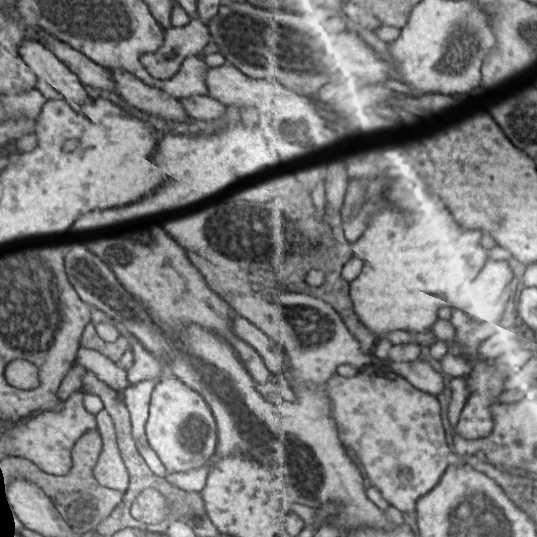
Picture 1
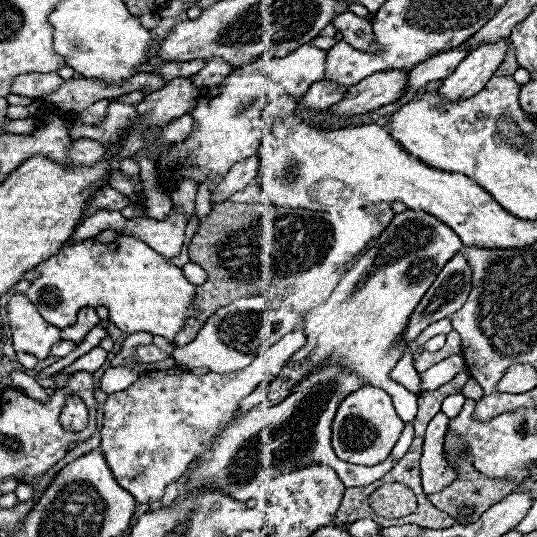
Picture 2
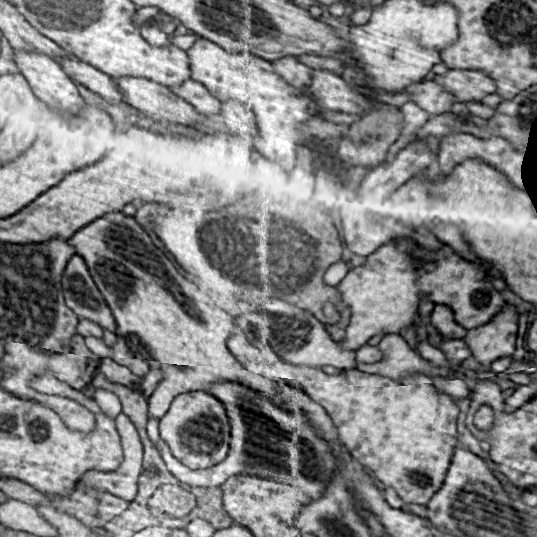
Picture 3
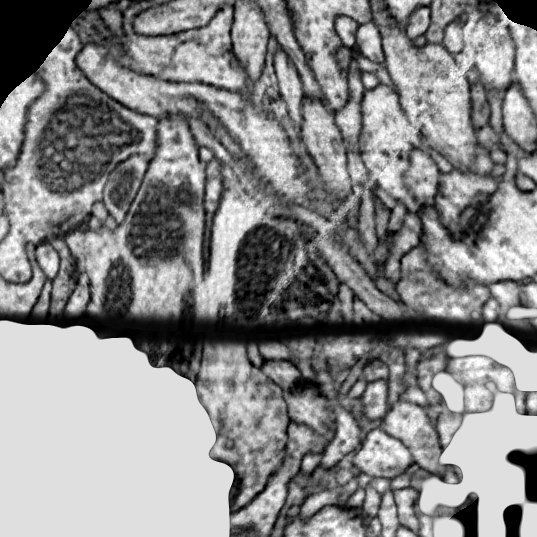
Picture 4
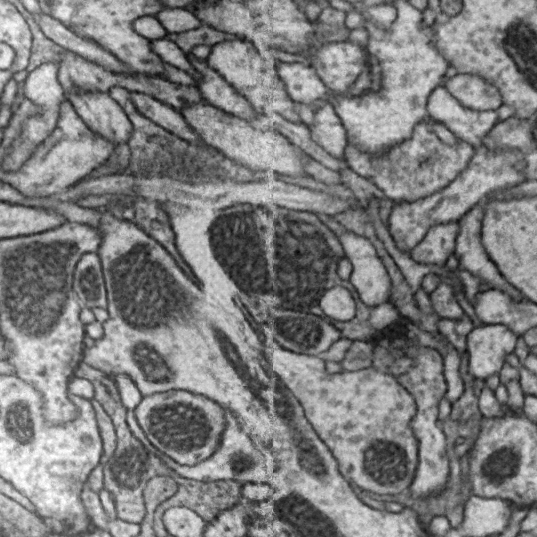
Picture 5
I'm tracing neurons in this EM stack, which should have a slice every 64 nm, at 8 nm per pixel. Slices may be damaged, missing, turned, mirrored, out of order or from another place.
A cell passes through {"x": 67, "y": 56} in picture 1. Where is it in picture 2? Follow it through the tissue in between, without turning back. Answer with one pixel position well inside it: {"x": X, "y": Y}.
{"x": 436, "y": 68}

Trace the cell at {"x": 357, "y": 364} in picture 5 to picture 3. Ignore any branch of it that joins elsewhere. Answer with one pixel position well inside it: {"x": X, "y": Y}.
{"x": 367, "y": 354}

